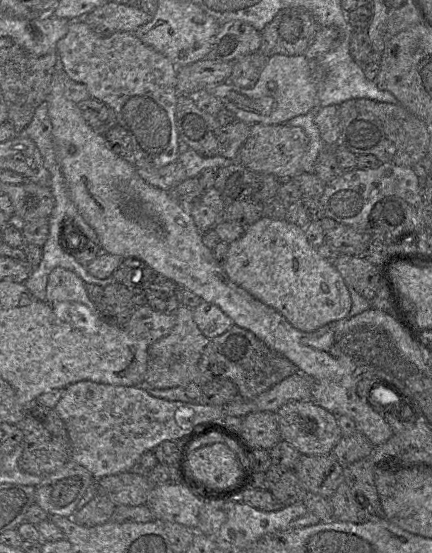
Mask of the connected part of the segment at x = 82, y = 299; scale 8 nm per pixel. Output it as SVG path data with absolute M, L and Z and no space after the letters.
M61 267L54 268L49 274L46 301L49 303L79 302L87 310L96 310L89 299L85 282L76 273Z

